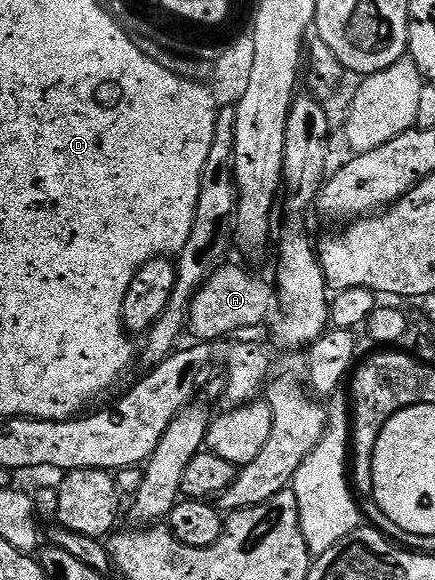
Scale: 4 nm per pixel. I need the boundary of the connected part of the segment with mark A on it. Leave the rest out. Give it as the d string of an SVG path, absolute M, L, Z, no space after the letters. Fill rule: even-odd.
M223 263L198 289L190 304L188 333L198 343L209 343L229 338L237 329L254 329L279 312L280 306L273 284L249 277L238 265ZM274 313L274 315L273 315ZM270 317L270 318L269 318Z

